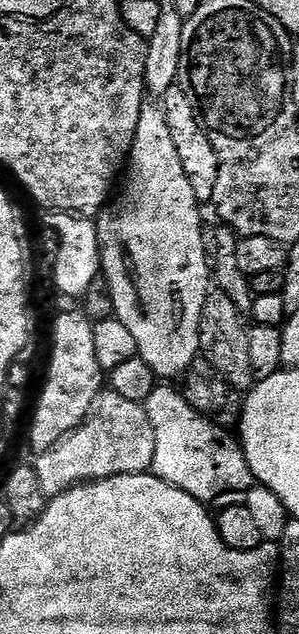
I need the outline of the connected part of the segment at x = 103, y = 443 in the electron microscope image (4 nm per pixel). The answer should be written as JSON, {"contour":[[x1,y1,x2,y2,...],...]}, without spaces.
{"contour":[[104,391,93,403,89,416,49,450,51,473,59,487,100,481,117,475,137,475,150,470,156,451,157,439,153,435,153,423,149,423,146,408,138,401]]}

